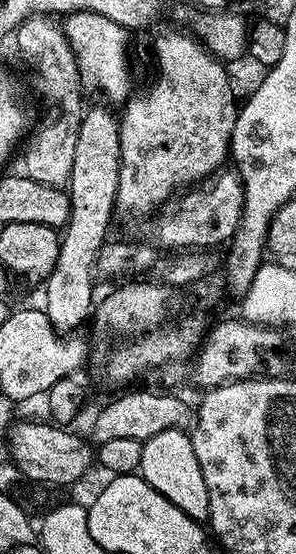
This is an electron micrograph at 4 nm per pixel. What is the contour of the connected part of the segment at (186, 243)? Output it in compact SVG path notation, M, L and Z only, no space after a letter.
M219 171L212 179L193 185L180 197L178 204L169 203L155 217L157 241L161 245L176 246L178 250L214 248L233 238L243 210L243 186L235 171Z

